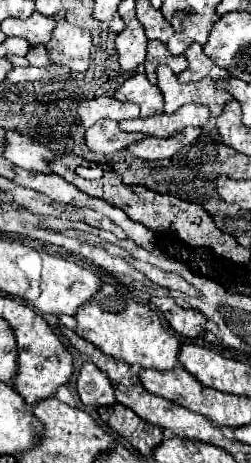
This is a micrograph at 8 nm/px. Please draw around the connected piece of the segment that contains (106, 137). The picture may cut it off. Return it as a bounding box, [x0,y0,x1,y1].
[86,119,144,155]

